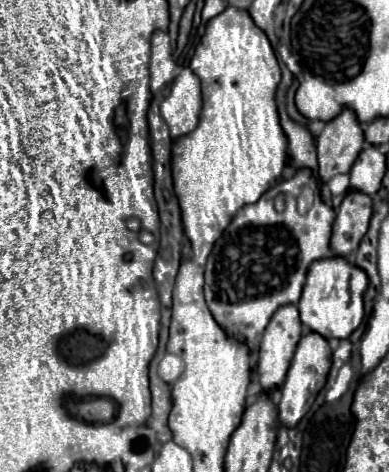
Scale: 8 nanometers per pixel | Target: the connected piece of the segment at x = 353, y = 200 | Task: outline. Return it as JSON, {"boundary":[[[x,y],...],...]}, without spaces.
{"boundary":[[[349,191],[337,209],[331,235],[331,255],[351,257],[359,247],[359,241],[367,233],[371,219],[371,197],[359,191]]]}

